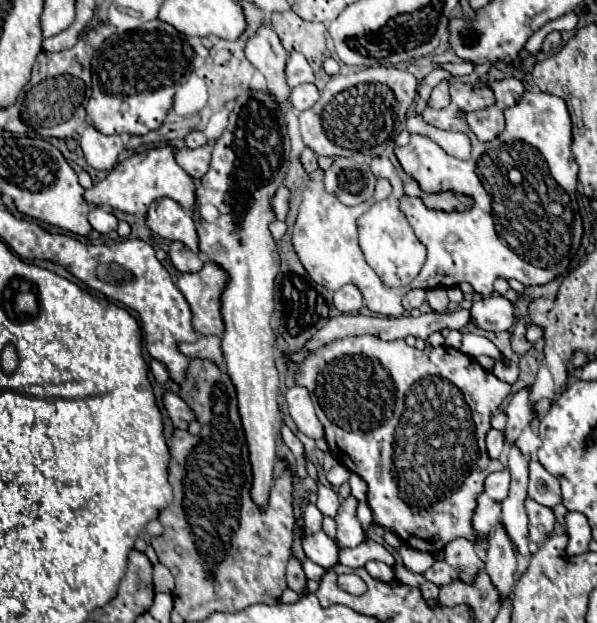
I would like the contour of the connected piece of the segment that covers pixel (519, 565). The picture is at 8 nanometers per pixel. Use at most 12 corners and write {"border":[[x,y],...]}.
{"border":[[503,524],[489,536],[485,572],[501,598],[527,570]]}

